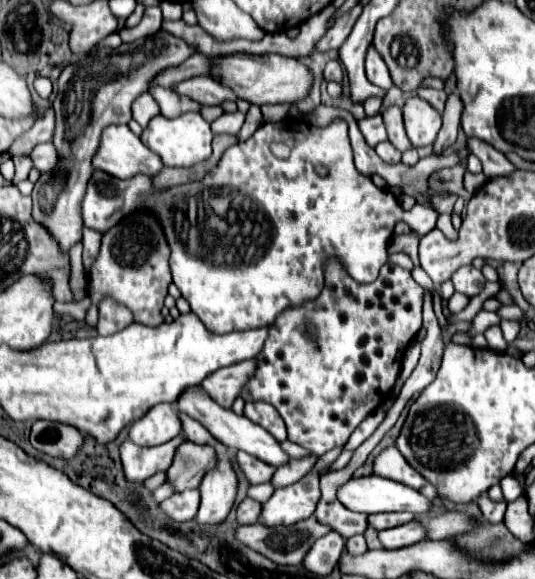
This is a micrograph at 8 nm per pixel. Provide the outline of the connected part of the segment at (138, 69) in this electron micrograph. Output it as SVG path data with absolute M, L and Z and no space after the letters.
M160 29L144 39L122 43L118 49L102 47L80 59L70 61L58 79L56 99L52 103L56 113L56 127L52 143L58 153L58 165L42 173L32 191L32 217L48 229L58 243L60 253L68 253L82 239L80 199L84 187L94 171L92 159L100 145L100 135L108 125L128 123L132 119L132 101L148 91L152 81L166 69L178 67L194 53L182 39Z

